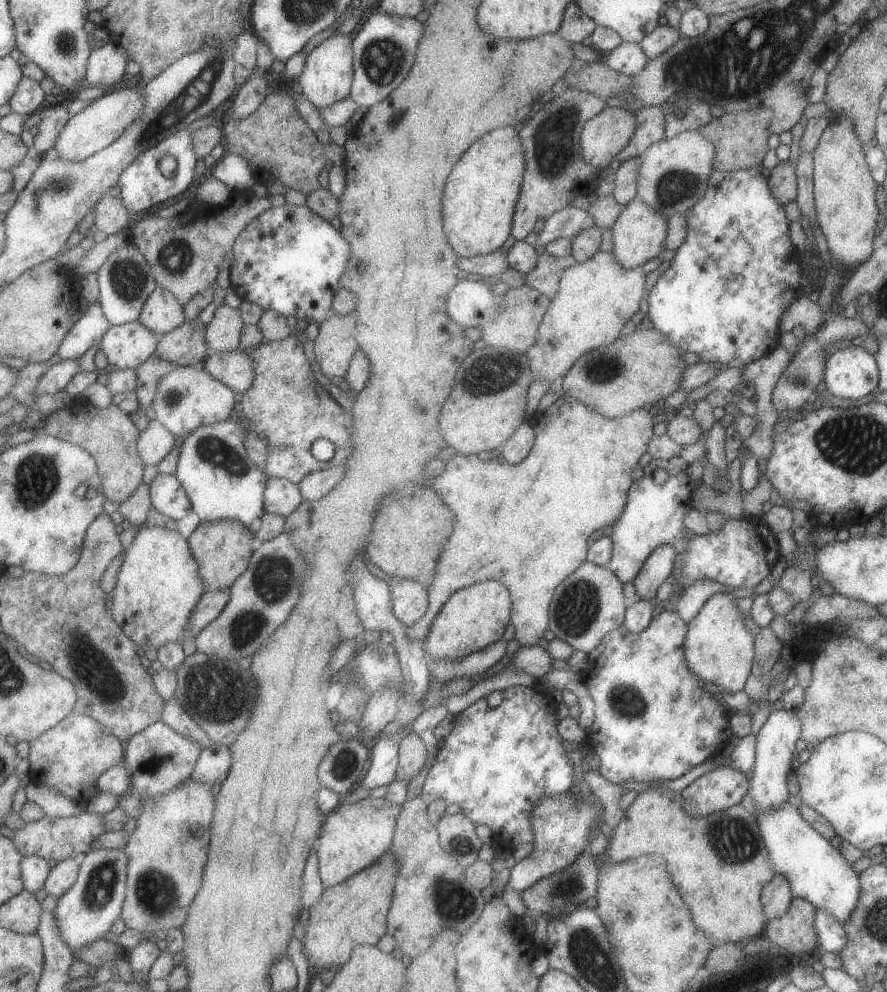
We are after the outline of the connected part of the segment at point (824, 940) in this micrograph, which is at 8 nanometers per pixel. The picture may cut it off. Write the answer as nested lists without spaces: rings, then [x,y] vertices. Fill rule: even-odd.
[[[815,909],[814,929],[817,943],[824,952],[837,954],[846,941],[845,929],[842,924],[823,909]]]

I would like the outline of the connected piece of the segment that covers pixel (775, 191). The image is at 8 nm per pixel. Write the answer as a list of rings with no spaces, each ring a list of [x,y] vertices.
[[[779,161],[770,170],[766,178],[769,190],[775,200],[783,206],[791,200],[795,200],[797,194],[796,174],[793,164],[787,161]]]

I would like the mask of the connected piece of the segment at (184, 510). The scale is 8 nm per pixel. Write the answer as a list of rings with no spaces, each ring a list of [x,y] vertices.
[[[158,472],[151,483],[152,506],[176,521],[194,511],[192,500],[176,474]]]

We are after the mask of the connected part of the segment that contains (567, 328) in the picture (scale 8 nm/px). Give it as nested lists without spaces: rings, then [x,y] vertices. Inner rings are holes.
[[[597,251],[585,263],[573,263],[573,266],[563,273],[560,293],[552,300],[551,306],[543,319],[538,343],[527,352],[532,360],[535,380],[547,379],[553,382],[559,377],[563,378],[571,370],[577,358],[583,355],[584,352],[595,347],[611,344],[619,336],[623,324],[639,310],[646,275],[642,266],[630,269],[623,268],[614,259],[612,252],[606,251]]]

